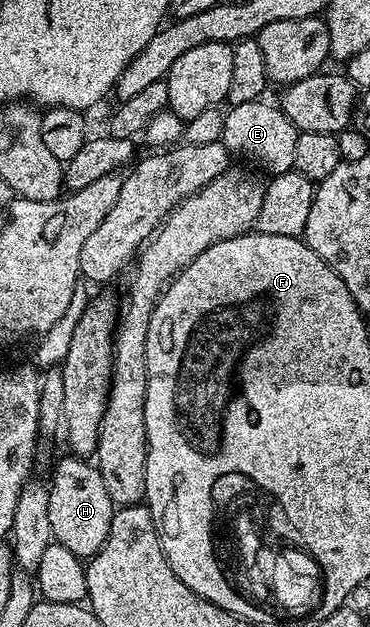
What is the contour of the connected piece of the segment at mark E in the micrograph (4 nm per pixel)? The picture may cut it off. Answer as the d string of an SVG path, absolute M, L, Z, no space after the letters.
M256 101L231 107L223 119L221 142L232 156L240 155L241 158L248 159L253 166L268 171L268 176L284 175L295 166L300 132L291 124L289 117L283 115L278 106L271 104L270 107L263 102Z

